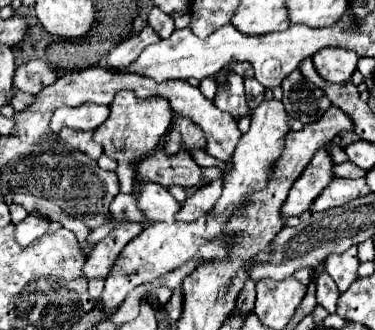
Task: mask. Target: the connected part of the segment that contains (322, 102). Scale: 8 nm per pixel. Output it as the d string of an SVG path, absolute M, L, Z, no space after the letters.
M299 71L283 79L283 105L291 119L299 119L303 125L315 123L331 107L325 93L313 87Z

